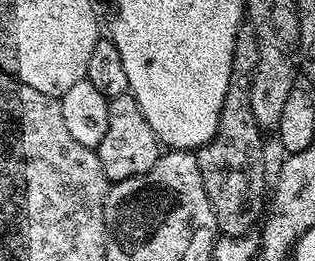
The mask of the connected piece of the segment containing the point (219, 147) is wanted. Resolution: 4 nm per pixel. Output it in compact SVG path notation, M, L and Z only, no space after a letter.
M241 24L236 32L236 42L234 43L234 55L232 56L232 81L228 85L228 90L222 103L222 111L216 118L212 142L198 149L196 158L198 167L202 175L202 187L206 189L206 195L210 199L210 207L216 216L216 227L221 234L229 237L242 237L252 231L252 227L261 220L266 209L266 189L264 193L264 183L266 176L263 171L263 145L265 138L262 130L257 125L254 115L250 111L250 95L248 88L252 85L252 73L260 62L260 51L262 42L256 38L257 30L251 24Z

